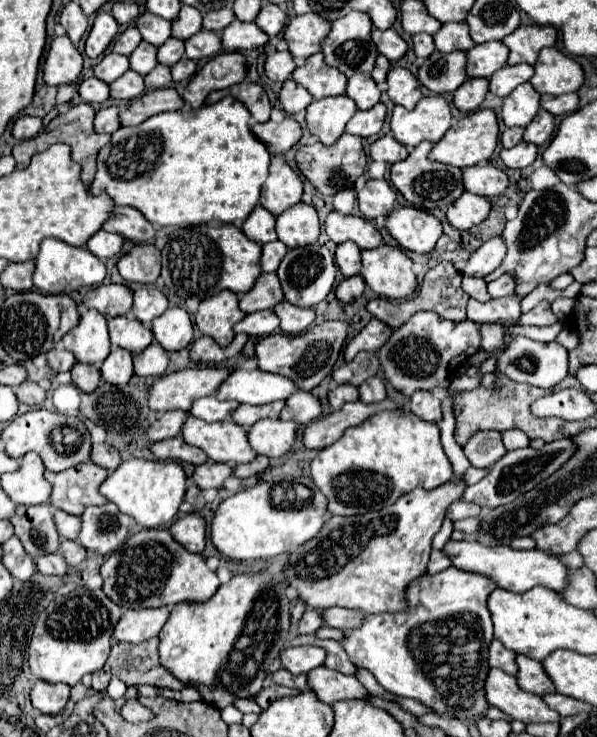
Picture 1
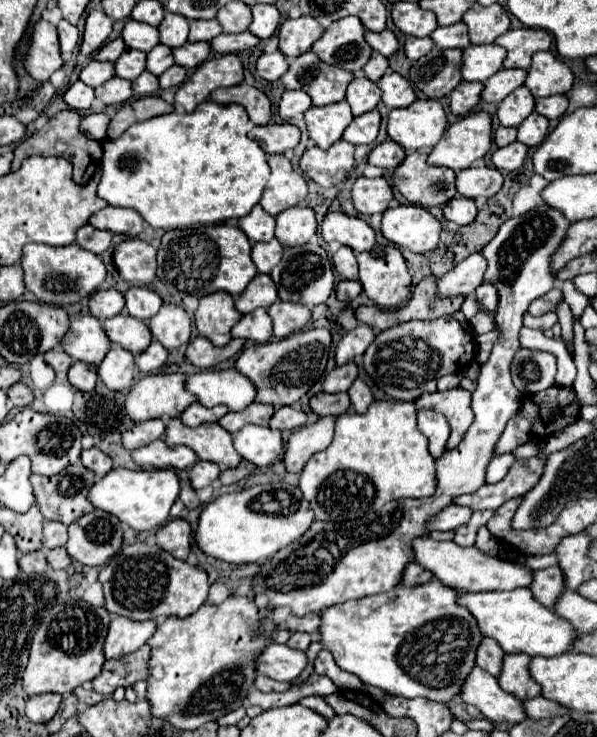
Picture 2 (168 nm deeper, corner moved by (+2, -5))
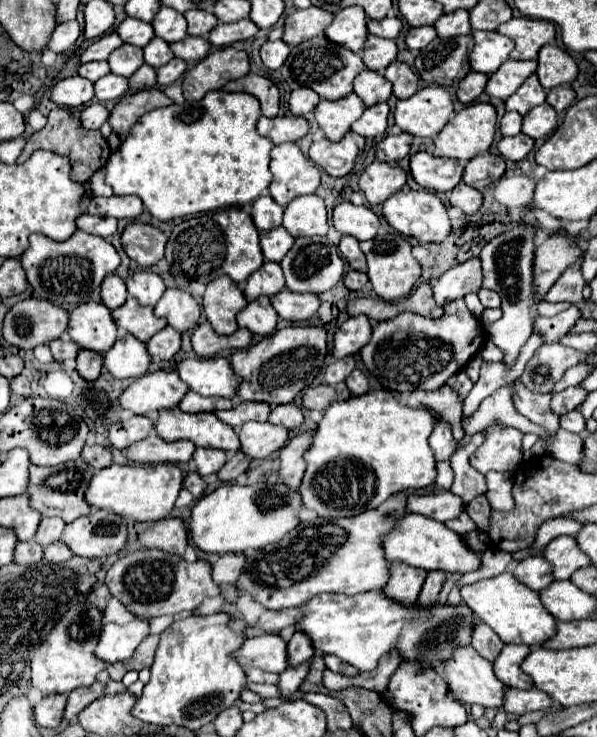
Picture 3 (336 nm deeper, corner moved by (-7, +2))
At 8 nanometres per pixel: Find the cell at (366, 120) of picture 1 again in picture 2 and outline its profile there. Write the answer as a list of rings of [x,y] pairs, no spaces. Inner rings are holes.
[[[374,109],[360,117],[354,117],[344,131],[344,139],[352,145],[370,145],[376,141],[378,127],[380,127],[380,113]]]

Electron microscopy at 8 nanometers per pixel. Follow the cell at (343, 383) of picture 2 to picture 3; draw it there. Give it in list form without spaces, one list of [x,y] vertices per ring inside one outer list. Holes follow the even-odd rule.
[[[345,356],[341,360],[335,360],[333,364],[327,366],[325,370],[325,382],[327,384],[339,384],[345,382],[345,378],[355,370],[355,358],[353,356]]]

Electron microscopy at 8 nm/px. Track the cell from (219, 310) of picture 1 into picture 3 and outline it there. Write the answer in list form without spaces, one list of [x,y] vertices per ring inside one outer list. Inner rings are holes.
[[[221,276],[207,284],[203,296],[203,310],[213,330],[221,336],[233,334],[239,326],[235,316],[247,306],[247,298],[239,290],[239,286],[229,280],[229,276]]]

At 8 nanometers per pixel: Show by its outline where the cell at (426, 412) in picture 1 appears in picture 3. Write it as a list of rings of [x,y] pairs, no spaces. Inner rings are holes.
[[[437,420],[437,422],[435,422],[435,428],[433,428],[431,438],[429,438],[429,446],[433,448],[437,460],[447,460],[447,458],[451,458],[451,454],[455,452],[457,442],[455,442],[455,438],[453,438],[451,424],[449,424],[449,422],[445,422],[445,420]]]

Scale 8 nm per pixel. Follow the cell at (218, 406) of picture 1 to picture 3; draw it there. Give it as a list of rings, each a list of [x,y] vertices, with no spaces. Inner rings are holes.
[[[187,392],[185,398],[179,404],[185,412],[217,412],[217,410],[229,410],[233,408],[233,400],[227,398],[205,398],[197,392]]]

